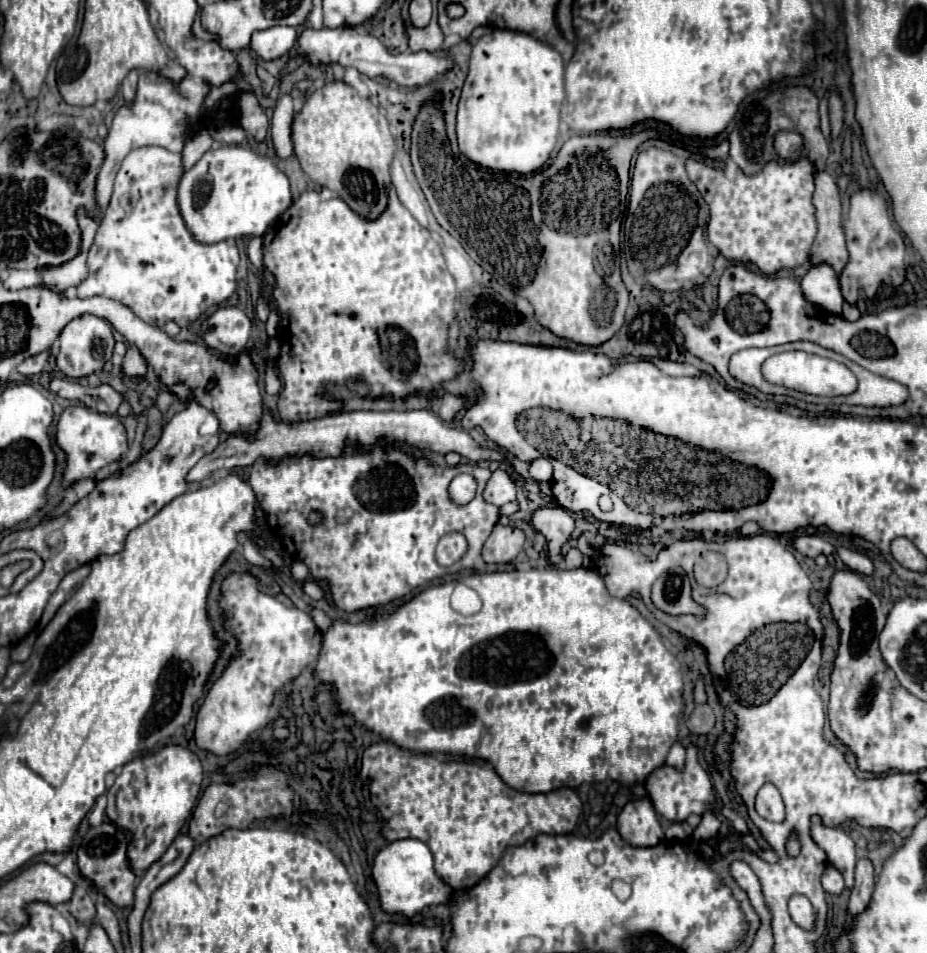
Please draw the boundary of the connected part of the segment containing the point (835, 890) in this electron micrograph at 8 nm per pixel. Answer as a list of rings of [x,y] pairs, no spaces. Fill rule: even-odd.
[[[828,866],[826,872],[822,874],[822,888],[824,888],[828,894],[840,894],[840,892],[844,890],[842,874],[840,874],[834,866]]]

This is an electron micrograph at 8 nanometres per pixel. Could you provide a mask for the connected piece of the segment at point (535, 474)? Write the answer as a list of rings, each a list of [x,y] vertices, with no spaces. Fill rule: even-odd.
[[[538,458],[530,464],[530,476],[536,482],[550,482],[552,480],[552,464],[546,458]]]

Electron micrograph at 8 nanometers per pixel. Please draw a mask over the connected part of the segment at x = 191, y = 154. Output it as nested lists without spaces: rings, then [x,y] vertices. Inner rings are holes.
[[[196,132],[188,142],[186,148],[182,150],[182,160],[184,160],[184,168],[192,168],[206,150],[210,150],[212,146],[212,136],[208,132]]]

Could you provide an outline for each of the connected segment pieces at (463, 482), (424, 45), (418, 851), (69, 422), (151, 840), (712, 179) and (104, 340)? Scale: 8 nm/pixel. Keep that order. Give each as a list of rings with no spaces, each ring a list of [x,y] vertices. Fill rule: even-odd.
[[[458,474],[450,482],[448,492],[450,492],[450,500],[454,504],[468,504],[476,496],[476,480],[474,480],[474,476]]]
[[[402,8],[402,16],[406,18],[406,26],[408,26],[408,44],[410,44],[410,50],[412,52],[418,52],[418,50],[426,50],[426,52],[436,52],[442,48],[442,40],[444,40],[444,34],[436,22],[436,10],[434,10],[434,16],[432,16],[432,22],[426,26],[426,28],[414,28],[410,22],[408,22],[408,14],[406,14],[406,8]]]
[[[414,838],[394,840],[384,846],[374,858],[372,878],[376,882],[382,908],[386,912],[400,912],[408,918],[412,918],[424,906],[444,904],[452,896],[452,888],[444,884],[442,878],[438,878],[438,874],[434,872],[434,858],[430,848],[422,840]]]
[[[70,406],[62,412],[58,430],[56,430],[56,440],[58,440],[60,448],[68,454],[68,464],[66,464],[66,472],[64,472],[64,478],[68,482],[76,482],[76,480],[94,476],[102,466],[108,466],[110,462],[118,460],[128,450],[126,430],[124,430],[122,422],[116,416],[100,414],[86,406]]]
[[[166,746],[158,754],[144,756],[140,760],[132,760],[130,764],[126,764],[122,768],[122,772],[114,780],[112,788],[108,790],[106,814],[112,822],[116,822],[122,828],[128,828],[134,834],[134,842],[128,846],[128,856],[132,860],[134,872],[138,876],[150,864],[154,864],[154,860],[158,860],[162,856],[162,852],[166,852],[166,848],[174,842],[174,836],[180,834],[184,822],[190,818],[190,814],[194,810],[194,804],[196,804],[198,792],[200,792],[200,784],[202,784],[202,764],[196,754],[192,754],[188,748],[182,748],[182,746]]]
[[[802,158],[796,162],[770,162],[758,176],[744,176],[742,172],[736,174],[734,180],[726,178],[724,170],[712,168],[704,162],[688,160],[686,170],[690,180],[696,184],[698,192],[706,200],[710,208],[710,222],[708,222],[708,240],[718,248],[720,256],[730,262],[740,264],[754,264],[762,274],[772,276],[784,268],[798,268],[810,256],[810,246],[818,232],[816,228],[816,208],[812,204],[814,194],[814,166],[810,160]]]
[[[78,316],[72,322],[68,322],[60,334],[60,352],[56,356],[56,366],[68,376],[68,378],[82,378],[90,376],[96,370],[102,370],[104,364],[112,358],[114,350],[114,334],[112,324],[98,316]]]

